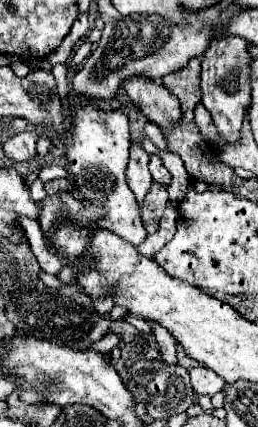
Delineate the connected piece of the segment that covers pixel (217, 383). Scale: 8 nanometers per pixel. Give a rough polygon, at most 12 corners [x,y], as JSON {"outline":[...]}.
{"outline":[[204,366],[188,370],[196,394],[214,396],[224,380]]}

